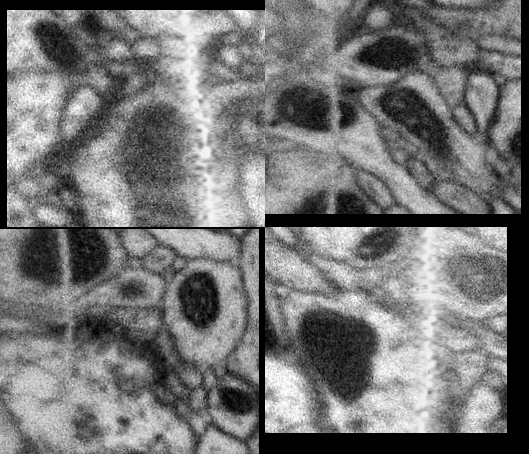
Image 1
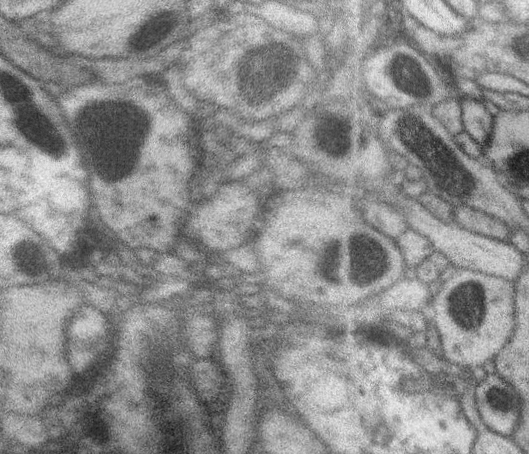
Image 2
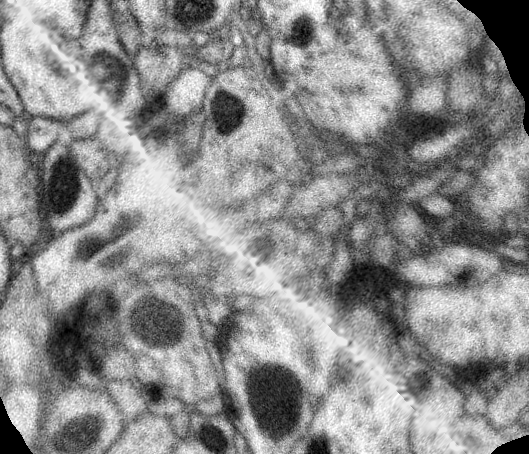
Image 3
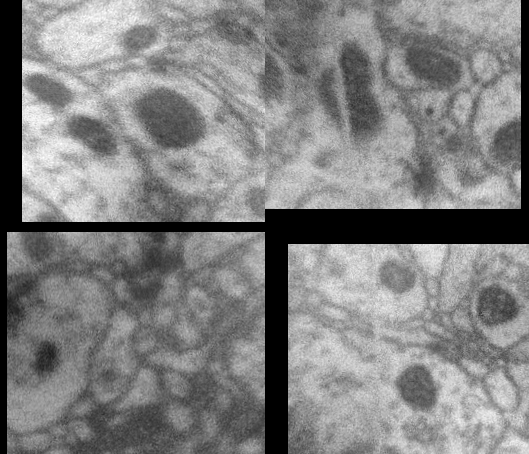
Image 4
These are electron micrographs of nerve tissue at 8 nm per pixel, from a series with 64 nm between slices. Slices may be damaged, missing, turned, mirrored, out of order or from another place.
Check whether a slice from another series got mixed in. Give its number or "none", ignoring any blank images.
none

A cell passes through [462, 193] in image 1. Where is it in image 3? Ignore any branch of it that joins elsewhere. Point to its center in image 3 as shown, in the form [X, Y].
[128, 33]

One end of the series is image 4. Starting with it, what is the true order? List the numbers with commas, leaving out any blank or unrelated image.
4, 3, 2, 1

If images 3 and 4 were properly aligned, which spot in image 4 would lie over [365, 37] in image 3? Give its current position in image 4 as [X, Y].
[379, 432]

